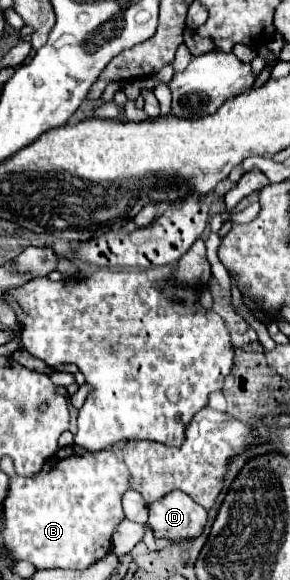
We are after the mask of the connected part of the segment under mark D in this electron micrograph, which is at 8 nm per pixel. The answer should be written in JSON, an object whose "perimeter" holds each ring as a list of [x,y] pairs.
{"perimeter":[[[172,492],[154,502],[150,508],[148,524],[154,530],[156,538],[168,538],[170,542],[196,538],[206,524],[206,510],[192,502],[188,494]]]}

